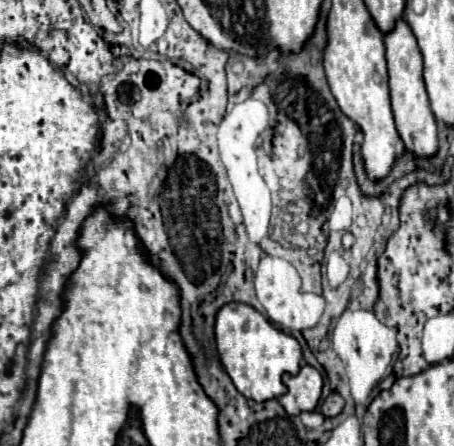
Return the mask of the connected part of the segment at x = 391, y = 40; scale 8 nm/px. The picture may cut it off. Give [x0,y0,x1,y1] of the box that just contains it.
[384,18,438,156]

